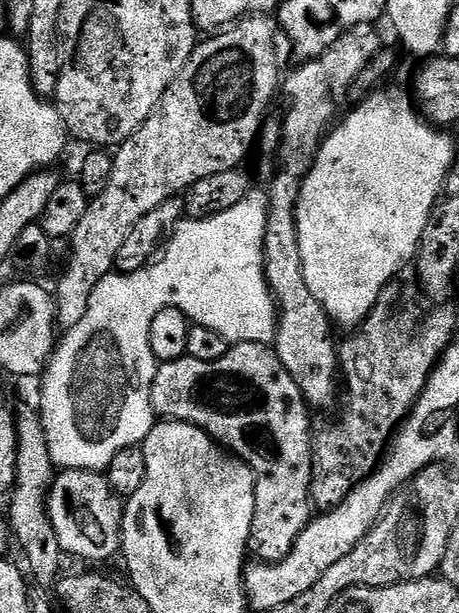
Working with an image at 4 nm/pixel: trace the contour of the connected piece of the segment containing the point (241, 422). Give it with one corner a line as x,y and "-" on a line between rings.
252,341
232,344
231,350
213,363
185,356
176,361
162,362
158,368
150,378
152,408
160,418
201,427
251,468
251,474
255,476
255,510
247,548
254,560
280,561
313,516
310,495
313,424
307,418
308,403
297,383
293,383
293,375
285,371
285,363
281,363
270,344
258,345

